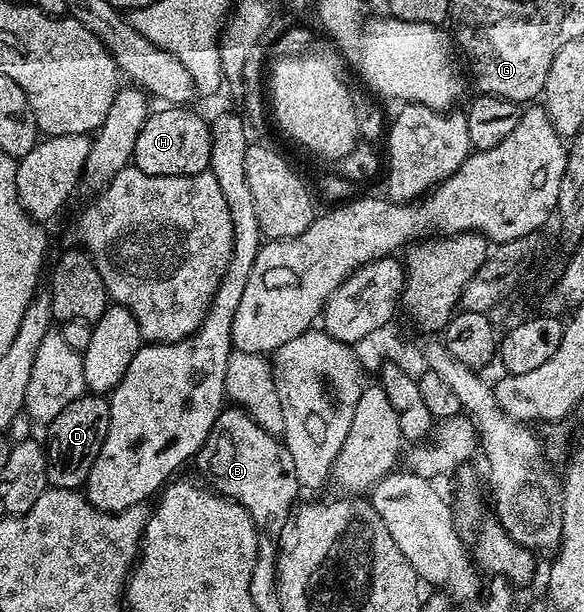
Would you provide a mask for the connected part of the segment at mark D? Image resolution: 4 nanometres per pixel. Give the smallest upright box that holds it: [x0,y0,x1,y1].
[45,393,110,490]

